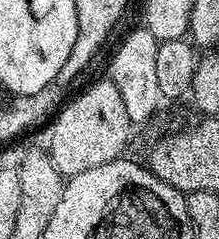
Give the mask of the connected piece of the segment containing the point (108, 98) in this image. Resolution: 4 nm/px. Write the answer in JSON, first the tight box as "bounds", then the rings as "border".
{"bounds":[46,78,133,178],"border":[[[103,78],[96,84],[91,84],[80,96],[68,99],[62,105],[63,109],[55,116],[51,124],[51,137],[47,140],[46,151],[51,157],[53,166],[64,178],[81,174],[85,170],[93,170],[93,166],[105,166],[105,162],[113,162],[124,155],[127,148],[127,139],[131,136],[133,125],[129,114],[125,114],[125,102],[121,99],[121,90],[110,78]]]}

